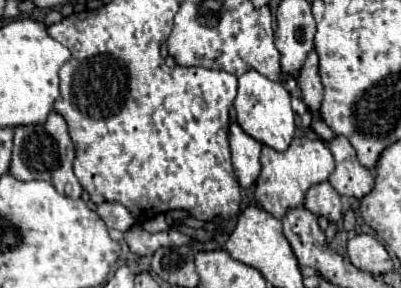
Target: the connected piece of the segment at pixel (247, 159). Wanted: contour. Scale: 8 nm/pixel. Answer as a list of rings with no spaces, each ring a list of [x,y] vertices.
[[[230,123],[230,151],[232,165],[238,179],[258,179],[262,145],[246,135],[238,123]]]

